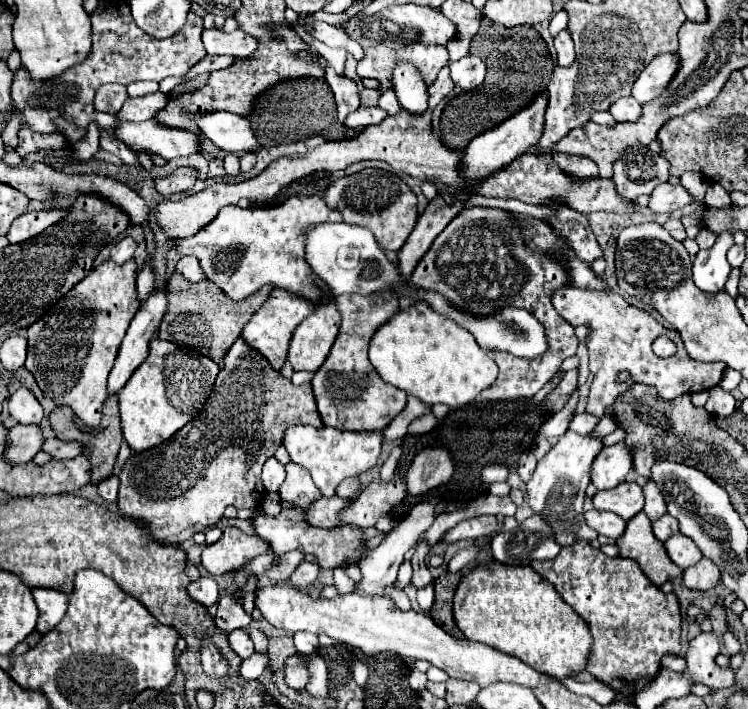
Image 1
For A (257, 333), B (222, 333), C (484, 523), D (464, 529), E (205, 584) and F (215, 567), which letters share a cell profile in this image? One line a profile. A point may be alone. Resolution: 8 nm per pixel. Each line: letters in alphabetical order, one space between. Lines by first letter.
A
B
C D
E
F

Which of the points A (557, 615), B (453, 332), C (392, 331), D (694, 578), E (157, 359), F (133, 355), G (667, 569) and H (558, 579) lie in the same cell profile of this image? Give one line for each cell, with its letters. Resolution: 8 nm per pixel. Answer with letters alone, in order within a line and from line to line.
A
B C
D
E
F
G
H

